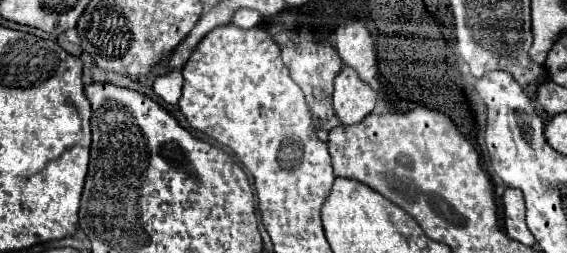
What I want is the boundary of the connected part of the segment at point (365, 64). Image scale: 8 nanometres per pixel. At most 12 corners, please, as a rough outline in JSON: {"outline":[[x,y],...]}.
{"outline":[[359,22],[335,32],[343,62],[365,82],[378,73],[375,44]]}

